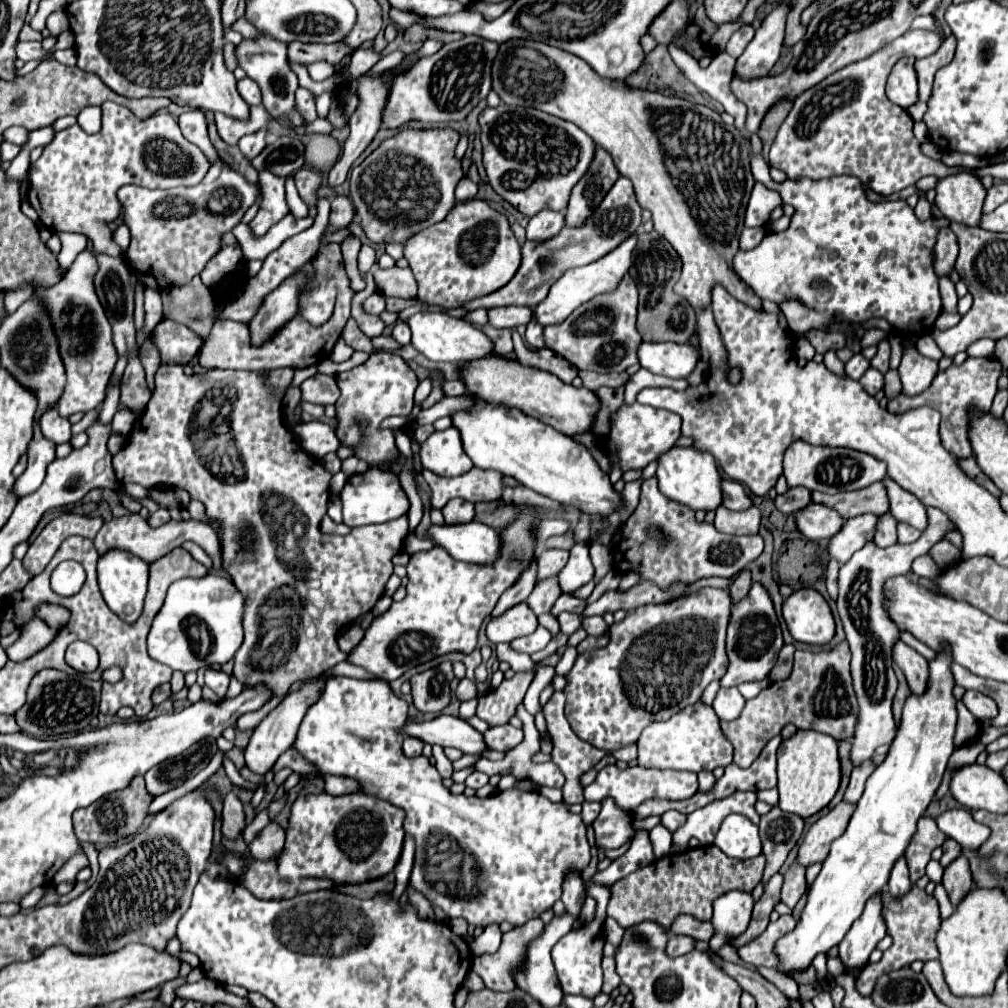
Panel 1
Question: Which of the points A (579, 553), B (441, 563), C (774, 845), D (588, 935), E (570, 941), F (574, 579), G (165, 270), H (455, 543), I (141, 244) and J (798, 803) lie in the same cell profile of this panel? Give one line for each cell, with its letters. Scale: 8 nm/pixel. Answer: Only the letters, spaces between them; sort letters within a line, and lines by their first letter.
A F
B
C
D E
G I
H
J

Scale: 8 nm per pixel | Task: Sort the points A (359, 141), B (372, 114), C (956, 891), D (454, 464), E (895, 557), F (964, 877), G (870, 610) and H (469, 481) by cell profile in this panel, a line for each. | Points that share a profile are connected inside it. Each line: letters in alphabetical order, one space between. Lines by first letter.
A B
C F
D
E G
H

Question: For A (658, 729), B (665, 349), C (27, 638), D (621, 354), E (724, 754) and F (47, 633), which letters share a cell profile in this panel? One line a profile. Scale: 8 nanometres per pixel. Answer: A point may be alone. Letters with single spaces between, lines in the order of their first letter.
A E
B
C F
D

